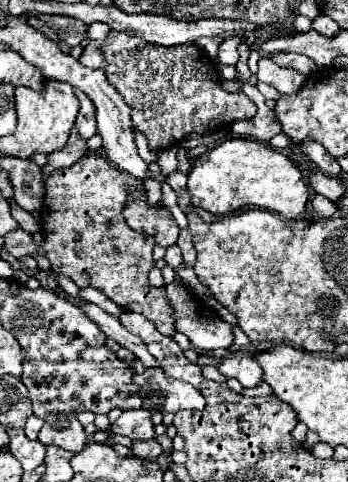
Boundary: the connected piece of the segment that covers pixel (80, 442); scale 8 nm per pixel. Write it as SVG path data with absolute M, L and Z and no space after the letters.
M51 414L39 432L39 442L45 446L53 444L63 450L81 452L87 444L87 434L75 414Z

